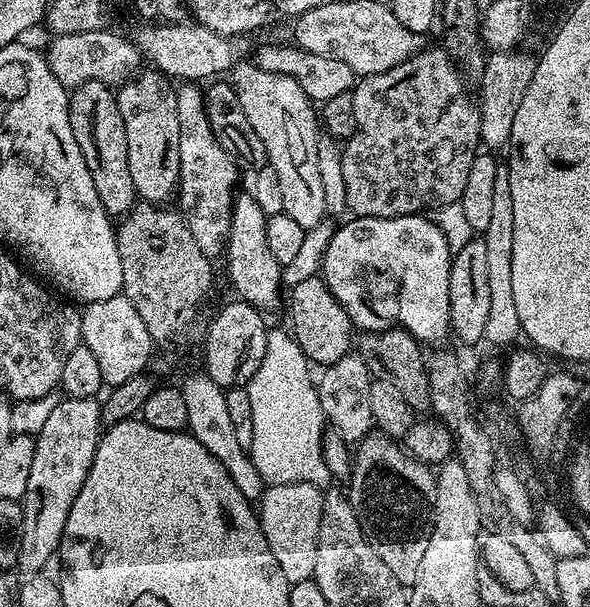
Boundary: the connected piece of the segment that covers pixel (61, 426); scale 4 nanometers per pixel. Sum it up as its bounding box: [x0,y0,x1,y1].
[17,398,102,574]

